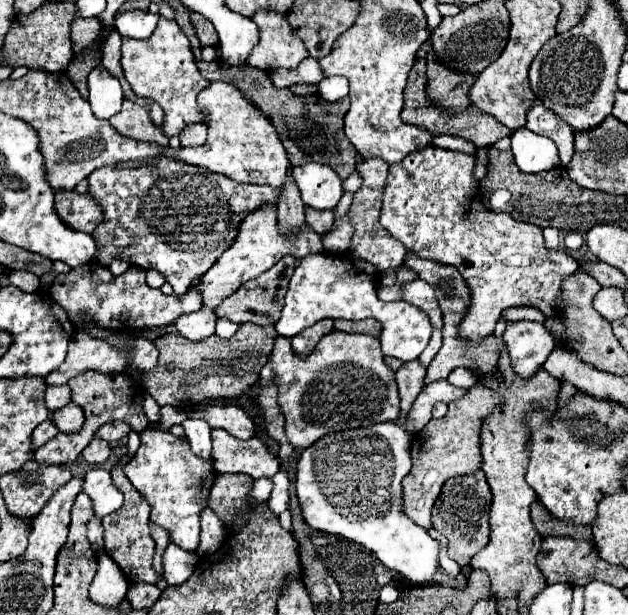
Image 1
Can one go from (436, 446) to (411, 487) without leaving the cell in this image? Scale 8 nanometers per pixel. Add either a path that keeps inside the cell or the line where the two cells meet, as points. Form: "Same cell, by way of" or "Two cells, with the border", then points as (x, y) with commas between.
Same cell, by way of (424, 466)

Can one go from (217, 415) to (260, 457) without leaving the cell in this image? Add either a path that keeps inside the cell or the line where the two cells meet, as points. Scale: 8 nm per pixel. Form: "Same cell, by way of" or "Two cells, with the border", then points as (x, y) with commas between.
Two cells, with the border (211, 429), (222, 429), (234, 436), (234, 438), (243, 441), (257, 436)

